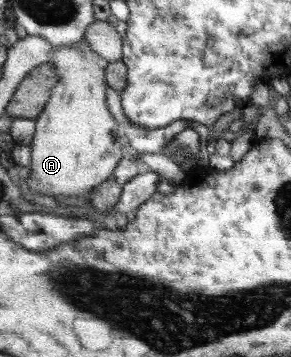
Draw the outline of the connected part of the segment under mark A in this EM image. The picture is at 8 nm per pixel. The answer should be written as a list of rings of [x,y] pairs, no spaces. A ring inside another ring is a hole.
[[[85,39],[77,46],[55,49],[50,55],[49,62],[58,72],[59,84],[50,94],[50,101],[42,114],[36,119],[36,132],[31,143],[30,174],[25,183],[32,193],[51,195],[51,197],[80,197],[98,188],[113,173],[119,160],[123,158],[123,149],[117,137],[117,123],[113,115],[107,111],[105,103],[105,63]]]

